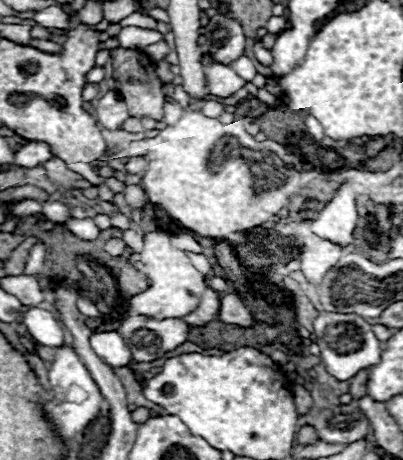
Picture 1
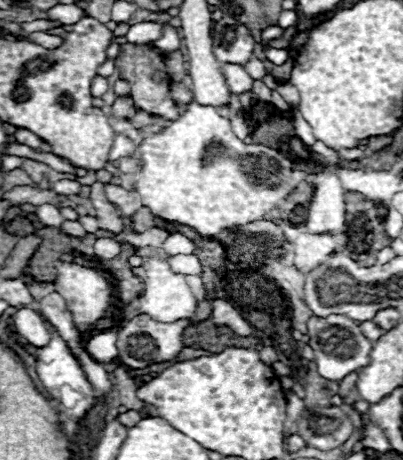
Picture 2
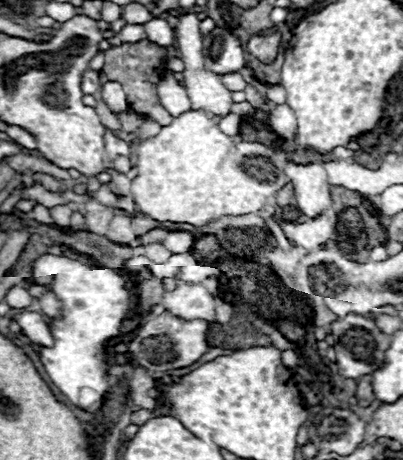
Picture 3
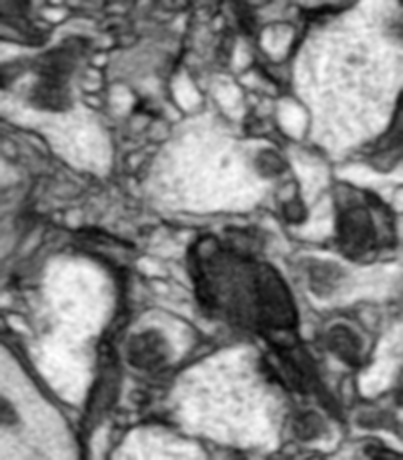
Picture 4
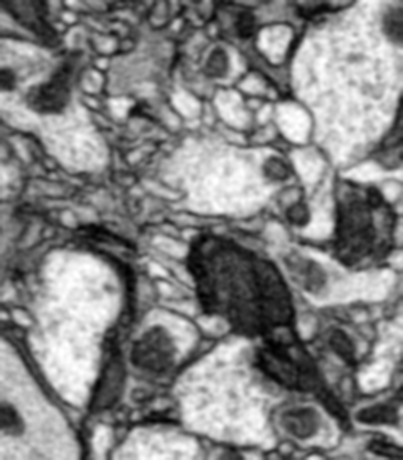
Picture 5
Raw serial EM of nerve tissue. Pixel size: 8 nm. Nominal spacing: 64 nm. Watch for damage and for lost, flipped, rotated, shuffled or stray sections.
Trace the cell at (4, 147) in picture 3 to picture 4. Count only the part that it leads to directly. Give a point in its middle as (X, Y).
(5, 145)

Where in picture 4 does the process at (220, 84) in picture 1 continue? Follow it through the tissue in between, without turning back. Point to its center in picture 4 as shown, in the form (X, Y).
(251, 79)

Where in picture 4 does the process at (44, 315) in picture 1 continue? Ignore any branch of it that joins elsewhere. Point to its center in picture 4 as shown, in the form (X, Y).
(18, 324)

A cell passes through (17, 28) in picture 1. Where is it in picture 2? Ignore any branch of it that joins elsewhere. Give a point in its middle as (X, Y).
(36, 26)

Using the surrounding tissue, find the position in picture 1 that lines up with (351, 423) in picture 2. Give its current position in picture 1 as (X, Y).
(360, 420)

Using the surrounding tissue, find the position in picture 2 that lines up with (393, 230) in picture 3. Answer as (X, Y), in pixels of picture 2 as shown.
(400, 232)

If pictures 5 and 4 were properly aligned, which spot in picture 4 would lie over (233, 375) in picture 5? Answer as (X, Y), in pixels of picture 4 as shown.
(236, 377)

